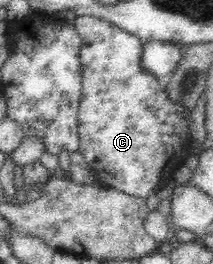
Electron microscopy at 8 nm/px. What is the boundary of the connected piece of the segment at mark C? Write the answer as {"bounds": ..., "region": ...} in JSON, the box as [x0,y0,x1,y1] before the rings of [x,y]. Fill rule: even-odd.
{"bounds":[73,16,193,203],"region":[[[76,16],[73,25],[82,39],[82,96],[77,112],[79,151],[96,172],[98,183],[136,196],[144,203],[151,194],[168,183],[172,170],[184,163],[186,154],[191,154],[193,145],[188,117],[184,115],[184,107],[180,107],[180,103],[168,99],[166,89],[158,85],[158,79],[148,71],[142,71],[140,56],[143,41],[136,35],[92,16]]]}

